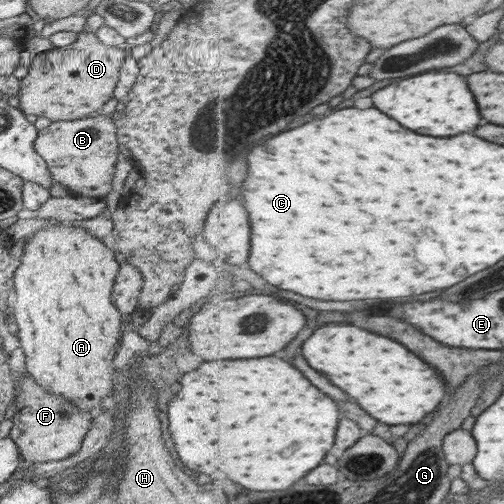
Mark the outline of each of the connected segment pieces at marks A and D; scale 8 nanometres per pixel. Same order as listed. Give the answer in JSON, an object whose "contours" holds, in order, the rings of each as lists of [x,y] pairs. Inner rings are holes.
{"contours":[[[[53,221],[47,222],[47,224],[31,232],[27,236],[25,246],[23,246],[23,256],[21,256],[21,264],[19,264],[19,270],[13,272],[13,288],[15,288],[15,300],[13,300],[13,316],[15,316],[15,324],[17,324],[17,338],[19,338],[19,344],[21,344],[21,350],[25,354],[25,370],[30,375],[30,378],[35,380],[39,386],[43,387],[43,390],[47,390],[49,394],[55,394],[69,402],[73,402],[79,410],[90,411],[91,414],[98,413],[99,404],[101,400],[106,396],[111,395],[113,390],[113,371],[121,364],[121,360],[118,357],[118,352],[113,351],[115,344],[119,344],[121,322],[124,319],[117,308],[111,301],[111,288],[115,280],[116,272],[118,271],[117,262],[111,251],[99,238],[91,236],[89,232],[85,232],[85,228],[77,228],[77,226],[69,226],[69,223],[65,224],[61,221],[55,223]]],[[[77,33],[77,39],[64,47],[54,47],[34,55],[25,76],[18,80],[18,109],[23,114],[43,116],[50,121],[72,121],[99,111],[112,98],[119,74],[121,60],[125,60],[128,50],[125,46],[109,46],[101,43],[95,33]]]]}

